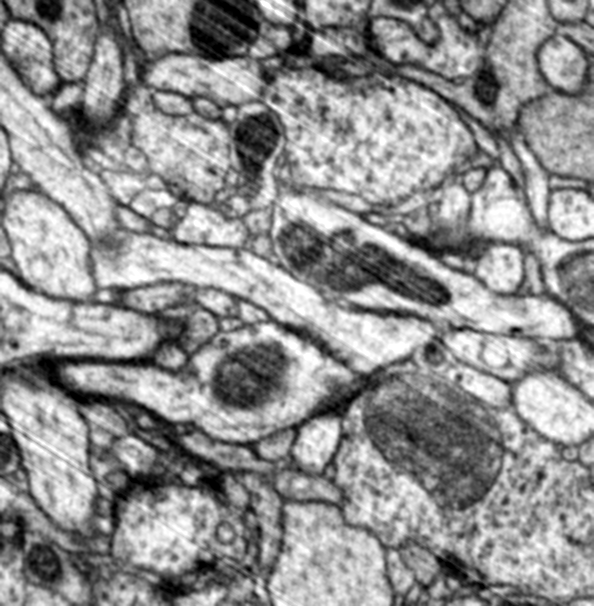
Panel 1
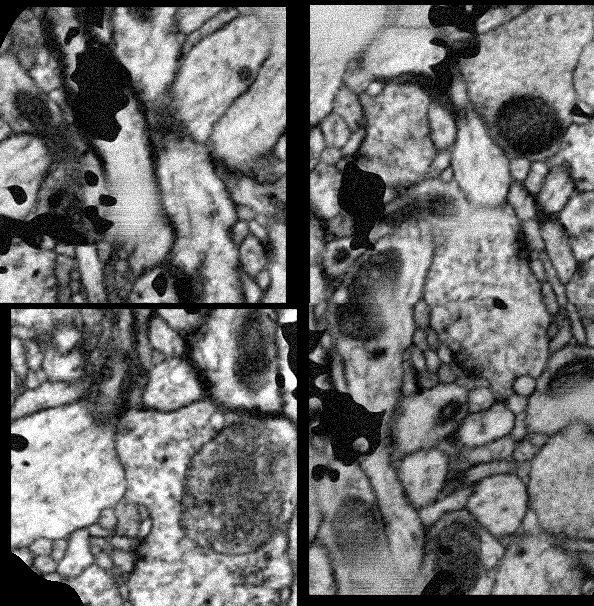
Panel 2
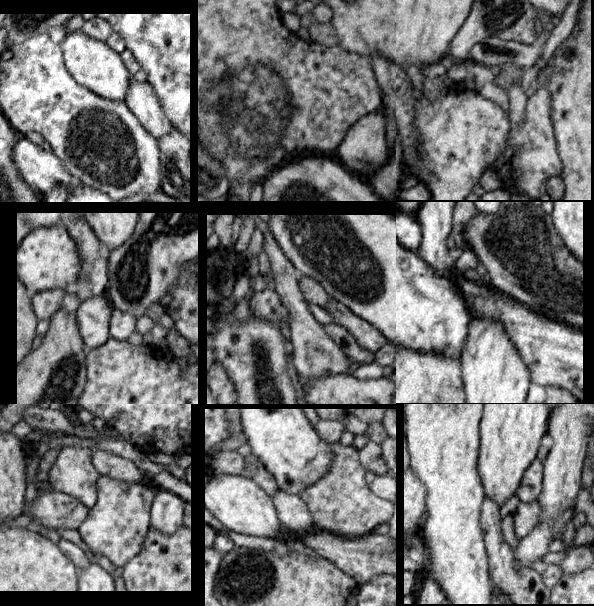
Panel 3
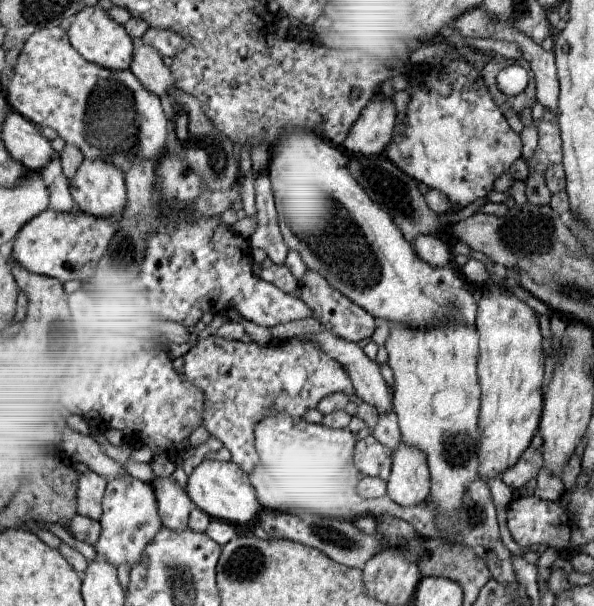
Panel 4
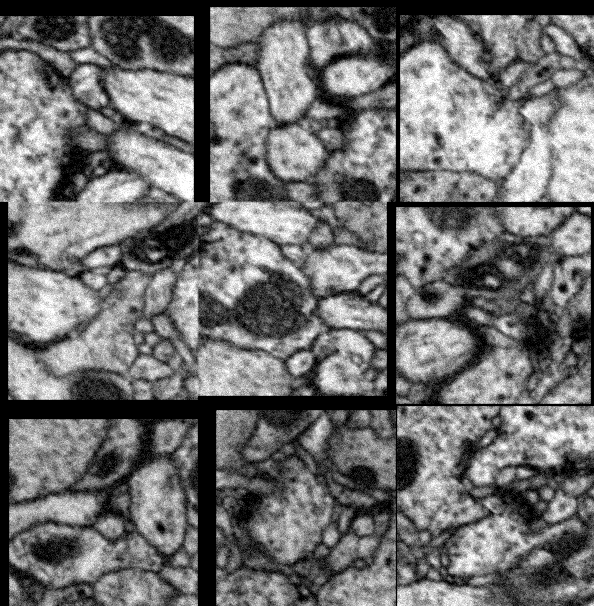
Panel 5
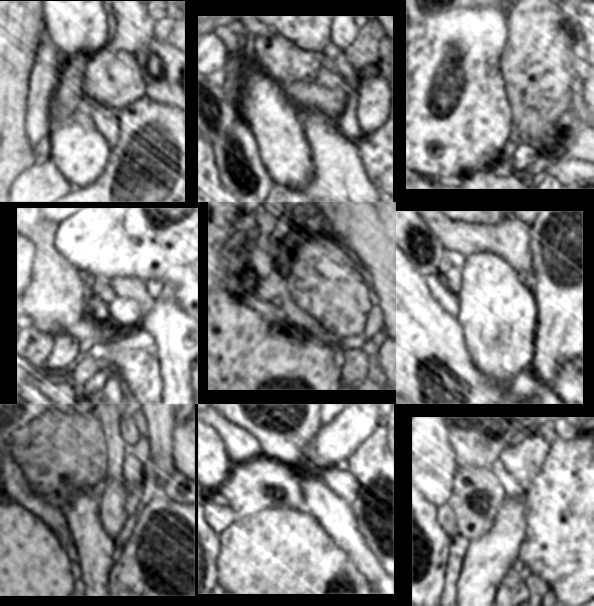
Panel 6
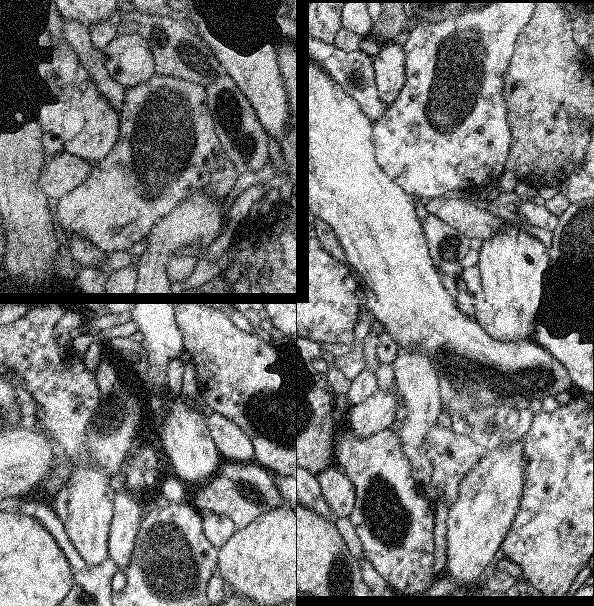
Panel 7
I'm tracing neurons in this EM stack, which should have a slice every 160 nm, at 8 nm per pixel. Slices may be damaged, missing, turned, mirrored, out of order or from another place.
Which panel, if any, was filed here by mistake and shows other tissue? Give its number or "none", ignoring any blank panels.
none

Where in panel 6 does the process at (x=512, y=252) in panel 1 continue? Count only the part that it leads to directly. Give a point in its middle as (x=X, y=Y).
(x=79, y=149)

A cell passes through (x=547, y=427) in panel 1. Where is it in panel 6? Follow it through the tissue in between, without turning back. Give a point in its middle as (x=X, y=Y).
(x=75, y=15)

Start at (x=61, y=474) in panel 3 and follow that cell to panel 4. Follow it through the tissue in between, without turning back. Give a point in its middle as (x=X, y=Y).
(x=92, y=487)

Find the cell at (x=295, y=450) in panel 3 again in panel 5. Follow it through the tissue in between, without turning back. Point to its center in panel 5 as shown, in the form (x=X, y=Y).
(x=158, y=509)

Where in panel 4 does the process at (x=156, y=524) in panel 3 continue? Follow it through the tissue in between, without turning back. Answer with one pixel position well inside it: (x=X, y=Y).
(x=173, y=502)

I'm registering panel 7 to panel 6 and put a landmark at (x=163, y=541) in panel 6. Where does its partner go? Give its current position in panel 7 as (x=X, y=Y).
(x=165, y=553)

